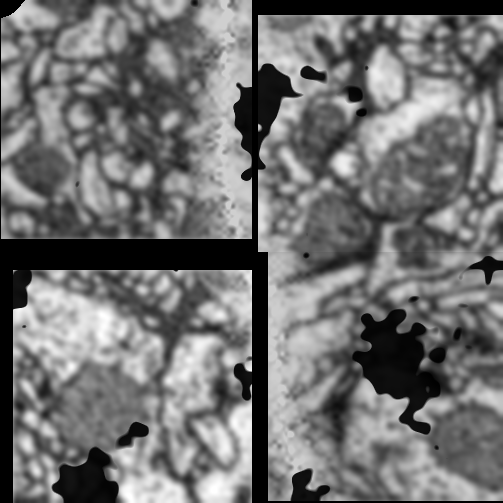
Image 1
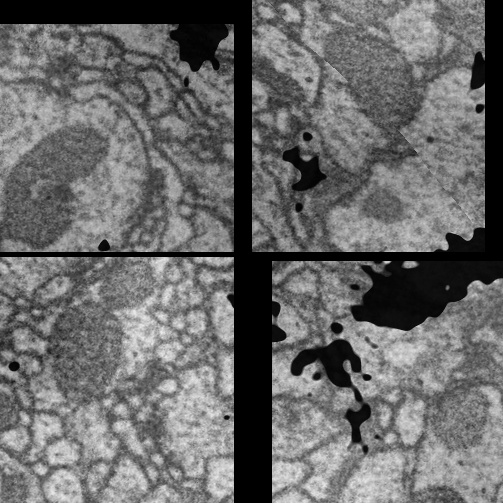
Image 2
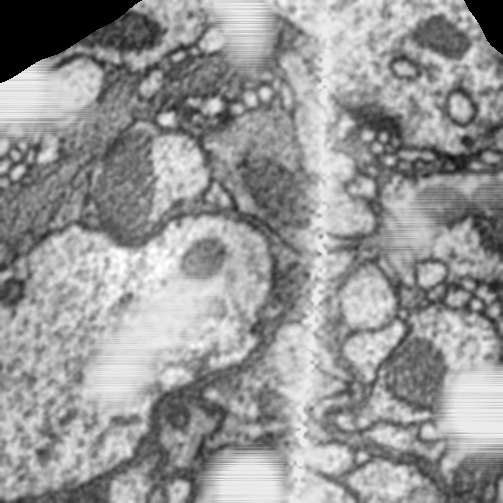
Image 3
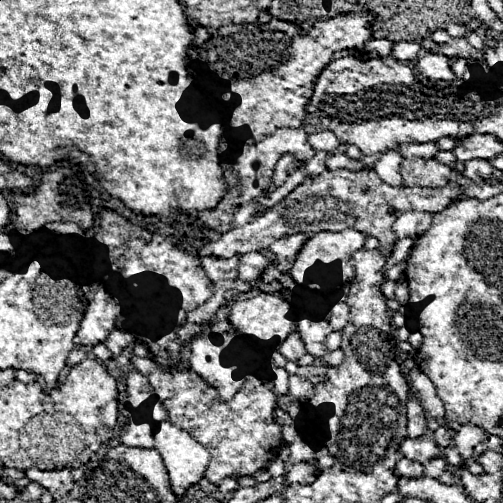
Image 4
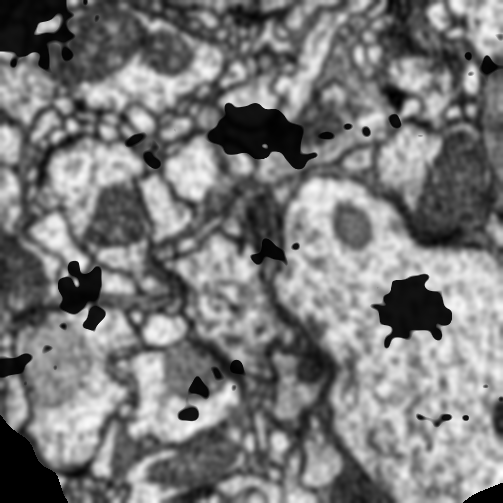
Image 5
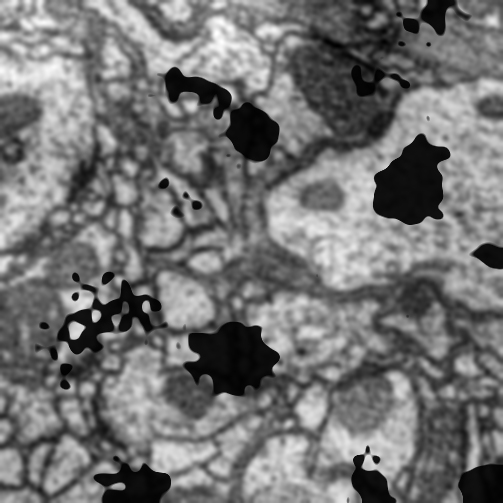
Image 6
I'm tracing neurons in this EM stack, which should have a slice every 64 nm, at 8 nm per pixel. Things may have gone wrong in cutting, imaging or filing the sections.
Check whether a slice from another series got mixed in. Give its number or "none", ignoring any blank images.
1

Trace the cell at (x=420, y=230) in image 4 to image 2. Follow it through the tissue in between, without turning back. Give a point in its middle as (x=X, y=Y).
(x=107, y=341)

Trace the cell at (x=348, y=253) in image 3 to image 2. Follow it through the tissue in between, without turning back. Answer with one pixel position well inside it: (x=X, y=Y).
(x=306, y=282)

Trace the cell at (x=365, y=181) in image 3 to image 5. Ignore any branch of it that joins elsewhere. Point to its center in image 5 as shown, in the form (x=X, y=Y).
(x=236, y=73)

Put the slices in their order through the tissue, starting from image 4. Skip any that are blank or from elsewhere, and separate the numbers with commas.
4, 2, 6, 5, 3

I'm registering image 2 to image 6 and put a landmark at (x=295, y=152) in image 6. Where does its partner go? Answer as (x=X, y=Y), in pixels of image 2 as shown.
(x=345, y=160)

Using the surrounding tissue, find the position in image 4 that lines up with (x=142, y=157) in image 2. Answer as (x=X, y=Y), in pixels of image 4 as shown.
(x=442, y=221)

